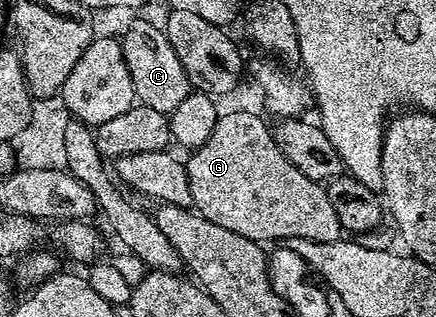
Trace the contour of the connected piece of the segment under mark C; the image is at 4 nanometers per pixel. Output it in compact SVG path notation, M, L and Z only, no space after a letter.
M135 21L121 33L121 40L125 67L129 69L129 79L133 83L136 100L153 108L153 111L170 115L193 88L164 30L151 21Z

